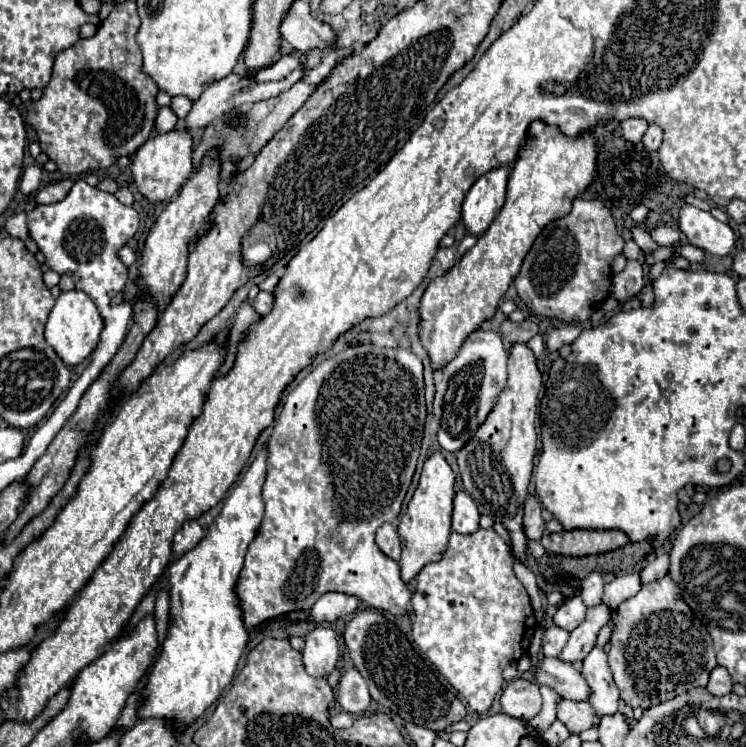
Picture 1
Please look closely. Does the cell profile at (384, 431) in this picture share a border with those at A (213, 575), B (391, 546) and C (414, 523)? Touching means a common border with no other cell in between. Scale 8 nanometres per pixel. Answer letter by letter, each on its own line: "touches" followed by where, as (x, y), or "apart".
A: touches (251, 541)
B: touches (378, 546)
C: touches (400, 575)

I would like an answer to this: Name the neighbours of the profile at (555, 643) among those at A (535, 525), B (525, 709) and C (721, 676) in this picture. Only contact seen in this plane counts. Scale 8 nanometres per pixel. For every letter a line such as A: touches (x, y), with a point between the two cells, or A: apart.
A: apart
B: apart
C: apart

